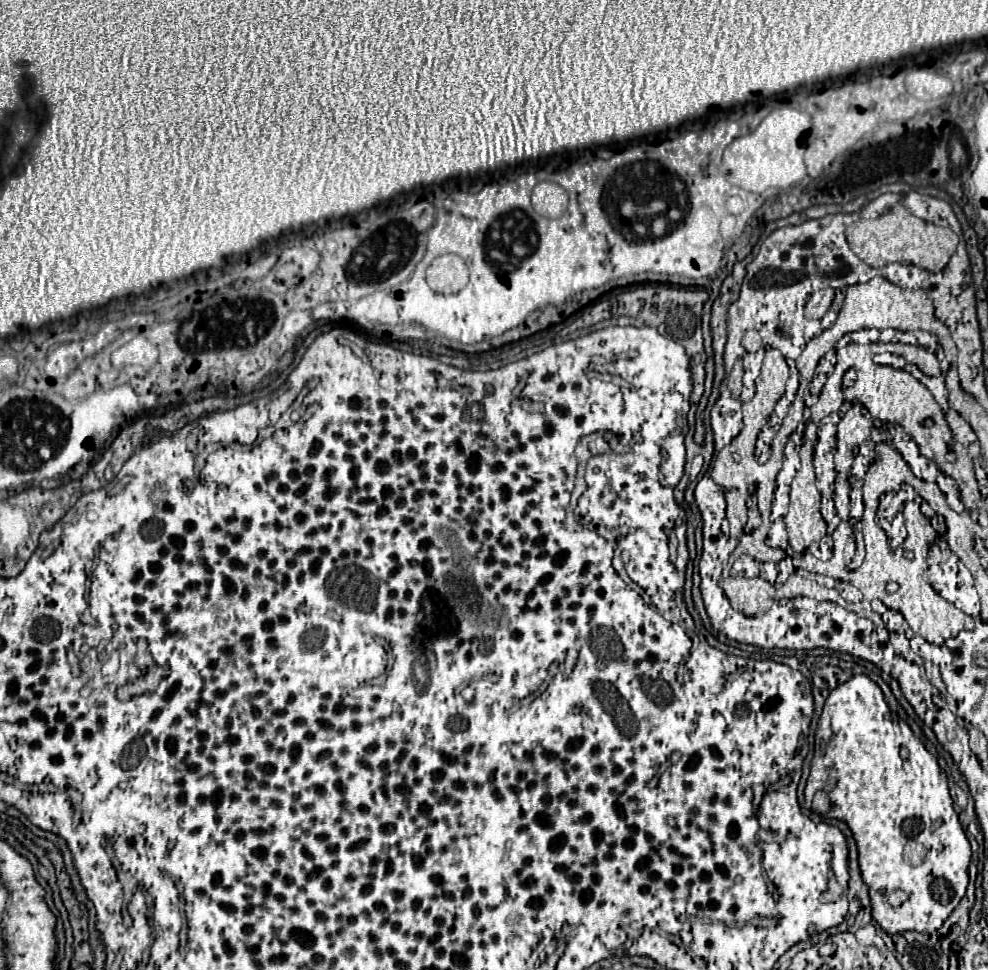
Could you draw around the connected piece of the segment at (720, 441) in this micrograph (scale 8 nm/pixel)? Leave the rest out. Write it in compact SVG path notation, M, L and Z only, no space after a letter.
M747 380L747 384L743 384L743 392L739 398L731 396L731 390L727 384L721 386L721 398L717 400L717 404L711 410L711 428L715 434L715 450L725 448L727 444L731 444L735 440L735 436L739 436L741 426L743 426L743 402L751 400L751 396L755 394L755 388L751 388L751 380Z

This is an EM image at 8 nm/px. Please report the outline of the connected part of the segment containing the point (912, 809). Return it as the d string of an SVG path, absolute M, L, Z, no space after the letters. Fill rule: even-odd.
M865 674L853 676L845 684L839 684L825 702L815 732L815 756L811 760L811 774L805 786L807 806L811 806L813 794L819 788L831 794L829 818L845 820L855 836L861 874L871 894L873 920L881 926L881 930L887 934L899 934L907 930L939 930L965 896L969 884L971 846L953 810L947 774L939 768L937 758L927 752L923 742L913 736L907 722L889 708L881 688ZM893 888L907 892L907 902L891 906L887 898Z

